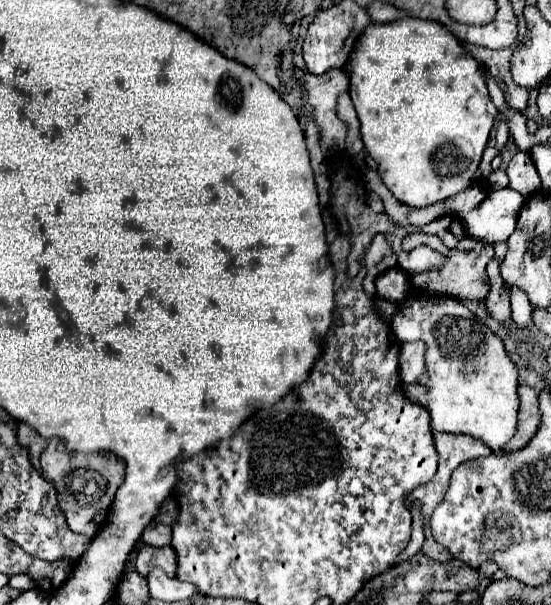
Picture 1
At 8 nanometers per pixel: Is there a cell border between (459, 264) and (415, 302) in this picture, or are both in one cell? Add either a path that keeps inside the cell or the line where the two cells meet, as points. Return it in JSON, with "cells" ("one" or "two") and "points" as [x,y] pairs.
{"cells":"two","points":[[414,288],[421,289],[422,291],[425,291],[427,294],[458,298],[465,301]]}

